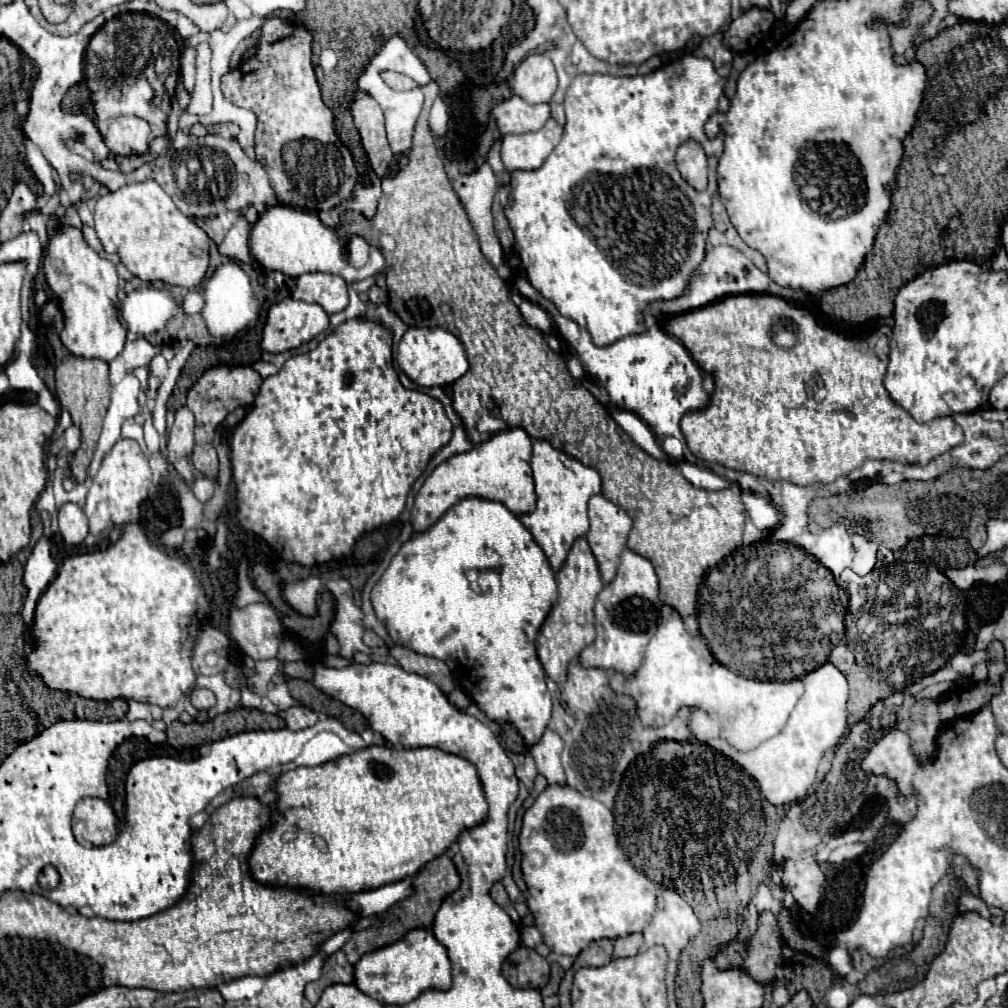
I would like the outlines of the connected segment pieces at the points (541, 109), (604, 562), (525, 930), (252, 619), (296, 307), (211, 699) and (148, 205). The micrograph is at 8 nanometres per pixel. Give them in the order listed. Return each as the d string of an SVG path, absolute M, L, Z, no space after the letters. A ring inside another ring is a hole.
M512 96L492 110L500 132L506 134L522 134L540 130L544 122L550 118L548 104L528 104L520 96Z
M602 494L590 498L588 516L590 532L586 534L586 540L598 562L602 582L608 584L616 576L620 554L626 548L628 532L632 528L632 518L626 514L626 510L612 504Z
M523 926L520 929L520 942L528 948L534 949L543 942L541 934L535 926Z
M250 604L230 612L230 634L254 660L274 658L282 640L280 614L266 604Z
M284 298L282 302L274 304L268 310L268 320L266 320L266 326L262 330L262 342L260 342L260 346L262 346L262 350L272 352L272 354L266 354L264 358L270 360L270 362L276 362L280 366L288 358L286 350L298 348L298 346L310 342L320 332L324 332L328 326L330 326L328 314L324 312L322 306L300 302L300 300L292 300L292 298ZM278 352L284 352L284 354L278 354Z
M194 688L192 694L190 694L190 702L196 710L208 710L216 704L216 696L210 692L210 690L204 690L204 688Z
M144 180L136 184L122 186L116 192L104 194L96 202L94 210L94 230L104 246L106 252L116 252L120 256L120 262L138 278L142 280L162 280L166 284L182 286L182 288L194 288L202 282L206 270L208 270L208 236L202 228L194 224L188 216L184 216L172 198L154 182Z

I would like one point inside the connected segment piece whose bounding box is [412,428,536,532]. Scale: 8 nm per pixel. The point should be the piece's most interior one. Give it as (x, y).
(499, 470)

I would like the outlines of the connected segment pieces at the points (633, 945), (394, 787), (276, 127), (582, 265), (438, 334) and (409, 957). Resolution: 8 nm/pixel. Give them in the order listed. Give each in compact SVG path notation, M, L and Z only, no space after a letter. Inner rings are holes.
M630 934L626 938L614 940L614 958L634 956L642 948L642 934Z
M368 746L364 750L356 750L352 754L346 754L338 760L330 760L330 762L320 764L320 766L312 766L312 768L302 766L302 768L290 770L290 772L278 776L276 792L280 794L280 798L278 798L278 802L272 804L272 810L274 810L272 812L272 828L268 828L262 836L258 836L256 846L248 858L250 872L262 884L274 884L274 886L296 886L298 884L298 888L308 888L308 890L322 892L322 894L340 894L340 896L342 894L354 894L354 892L372 890L372 888L380 888L380 886L390 884L390 882L410 878L410 876L418 874L428 862L432 862L434 858L444 854L450 848L450 844L458 840L462 830L478 826L478 824L486 822L486 818L488 818L488 804L484 798L484 790L482 790L476 766L472 762L460 758L460 756L442 752L440 748L434 747L396 750L396 748L388 748L388 746ZM314 834L320 834L328 842L328 852L320 852L314 846L314 840L312 840Z
M268 18L262 26L262 38L254 58L244 62L236 70L230 70L222 78L222 94L228 102L252 110L258 118L256 126L256 160L264 166L270 176L270 184L278 198L288 206L310 208L310 212L328 212L342 200L350 200L358 172L350 150L338 140L334 130L334 116L322 102L322 94L316 82L312 66L312 34L298 24L288 24L278 18Z
M684 54L684 56L682 56L682 58L678 58L678 60L674 60L674 62L670 62L670 64L664 64L664 66L660 66L660 68L656 68L656 70L652 70L652 72L648 72L648 74L644 74L644 76L640 76L640 74L638 74L638 76L610 76L610 74L578 74L578 76L576 76L576 78L574 78L574 80L572 80L572 84L570 84L570 88L568 88L568 92L566 92L566 100L564 100L564 104L566 104L566 120L568 120L568 122L566 122L566 126L564 126L564 136L562 136L562 142L560 142L560 144L558 144L558 146L556 146L556 148L554 148L554 150L552 150L552 154L550 154L550 156L548 156L548 158L546 158L546 162L544 162L544 164L542 164L542 166L540 166L540 168L536 168L536 170L514 170L514 172L512 172L512 180L510 180L510 198L508 198L508 206L506 206L506 208L504 208L504 212L506 212L506 218L508 218L508 222L510 222L510 228L512 228L512 232L514 232L514 238L516 238L516 244L514 244L514 250L516 250L516 252L518 252L518 254L520 254L520 260L522 260L522 266L524 266L524 268L526 268L526 274L528 274L528 280L530 280L530 284L532 284L532 286L534 286L534 288L536 288L536 290L538 290L538 292L542 292L542 296L544 296L544 298L548 298L548 300L552 300L552 302L554 302L554 306L556 306L556 308L558 308L558 312L560 312L560 314L564 314L564 316L566 316L566 318L572 318L572 320L574 320L574 322L576 322L576 324L578 324L578 326L584 326L584 328L586 328L586 330L588 330L588 332L590 332L590 336L592 336L592 342L594 342L594 344L596 344L596 346L608 346L608 344L612 344L612 342L616 342L616 340L620 340L620 338L624 338L624 336L630 336L630 334L640 334L640 332L646 332L646 326L644 326L644 310L646 310L646 306L648 306L648 304L650 304L650 302L658 302L658 300L672 300L672 298L678 298L678 296L680 296L680 294L684 294L684 292L686 292L686 290L684 290L684 288L686 288L686 284L688 284L688 278L690 278L690 276L692 276L692 274L694 274L694 272L696 272L696 268L698 268L698 264L700 264L700 262L702 262L702 260L704 260L704 252L706 252L706 250L704 250L704 248L706 248L706 240L708 240L708 232L710 232L710 228L712 228L712 226L696 226L696 220L694 220L694 218L712 218L712 214L710 214L710 204L712 204L712 196L714 196L714 192L716 192L716 164L718 164L718 158L720 158L720 154L722 154L722 146L720 146L720 142L716 142L716 140L710 140L710 138L708 138L708 136L706 136L706 134L704 134L704 124L706 124L706 122L708 122L708 118L710 118L710 116L712 116L712 114L714 114L714 112L716 112L716 108L718 108L718 98L720 98L720 94L722 94L722 90L724 90L724 82L726 82L726 80L724 80L724 78L720 78L720 76L718 76L718 72L716 72L716 70L714 70L714 66L712 66L712 62L710 62L710 60L708 60L708 58L698 58L698 56L694 56L694 54ZM686 140L696 140L696 142L702 142L702 146L704 146L704 148L706 148L706 150L708 150L708 154L710 154L710 172L714 172L714 174L710 174L710 184L708 184L708 188L706 188L706 190L704 190L704 192L696 192L696 190L694 190L694 188L692 188L692 194L688 194L688 192L686 192L686 190L688 190L688 188L690 188L690 186L688 186L688 184L686 184L686 182L684 182L684 180L682 180L682 178L680 178L680 174L678 174L678 170L676 170L676 164L674 164L674 154L676 154L676 148L678 148L678 146L680 146L680 144L682 144L682 142L686 142ZM590 172L606 172L606 182L596 182L596 188L592 188L592 180L590 180L590 176L588 176L588 174L590 174ZM636 282L656 282L656 286L636 286Z
M408 328L398 342L396 360L404 374L418 386L446 386L468 372L468 360L460 340L444 328Z
M418 928L418 930L410 930L406 934L406 938L362 956L360 962L356 964L356 974L354 976L356 976L356 986L364 994L368 994L370 998L374 998L382 1004L408 1004L426 990L448 990L452 986L452 974L450 972L452 972L452 966L450 966L446 948L436 940L432 930Z

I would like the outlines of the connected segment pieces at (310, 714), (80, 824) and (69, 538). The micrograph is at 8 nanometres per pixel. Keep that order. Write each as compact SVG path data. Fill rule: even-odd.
M292 706L292 708L286 710L284 720L286 720L286 728L302 730L302 728L308 728L308 726L316 724L318 714L314 710L310 710L308 706Z
M82 798L72 814L72 830L82 846L112 844L116 838L114 810L100 798Z
M64 504L58 510L58 524L60 524L60 534L66 540L66 544L82 544L86 534L88 534L88 520L78 504Z

